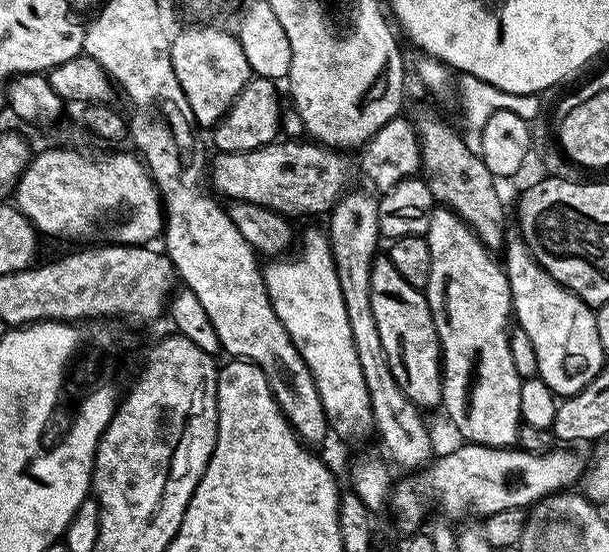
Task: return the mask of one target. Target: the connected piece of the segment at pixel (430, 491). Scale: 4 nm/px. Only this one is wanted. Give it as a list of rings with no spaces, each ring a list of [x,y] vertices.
[[[462,443],[459,449],[446,453],[443,457],[435,456],[425,466],[424,471],[417,475],[406,475],[402,482],[393,486],[388,509],[394,512],[394,521],[403,529],[403,534],[409,535],[419,532],[422,521],[422,504],[425,501],[434,500],[446,513],[454,517],[462,517],[465,513],[479,513],[482,519],[491,517],[496,512],[509,509],[525,510],[559,491],[569,490],[575,486],[583,473],[587,470],[588,461],[577,453],[574,447],[551,447],[541,453],[530,453],[521,447],[507,447],[493,449],[487,445]]]

